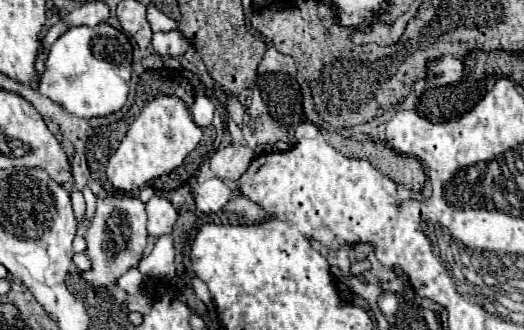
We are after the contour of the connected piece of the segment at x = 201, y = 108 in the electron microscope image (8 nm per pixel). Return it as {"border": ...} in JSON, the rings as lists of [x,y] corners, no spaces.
{"border":[[[205,95],[196,96],[193,107],[191,107],[191,113],[193,113],[193,119],[197,121],[199,127],[211,125],[213,111],[215,111],[215,107]]]}

